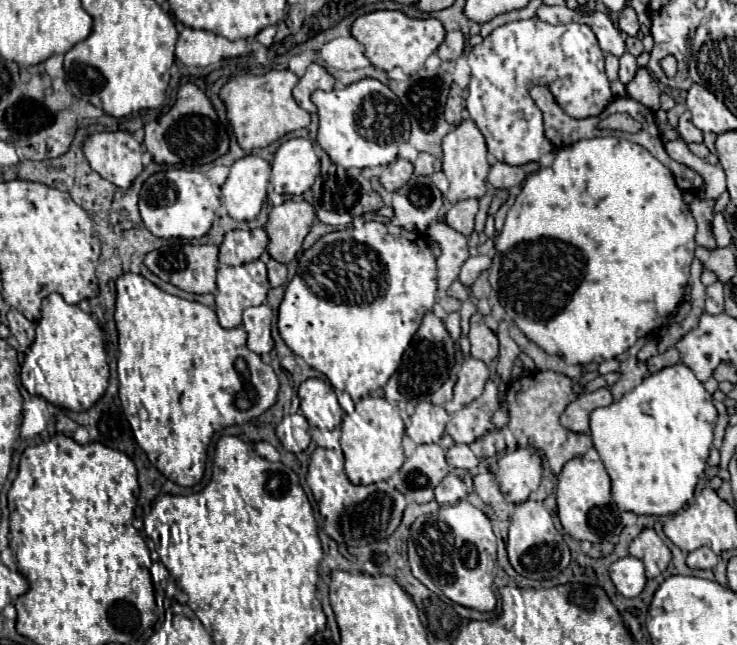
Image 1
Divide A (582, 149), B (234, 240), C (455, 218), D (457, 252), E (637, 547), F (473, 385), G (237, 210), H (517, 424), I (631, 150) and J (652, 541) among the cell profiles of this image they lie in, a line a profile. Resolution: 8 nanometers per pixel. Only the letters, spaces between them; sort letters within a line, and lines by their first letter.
A I
B
C
D
E J
F
G
H

